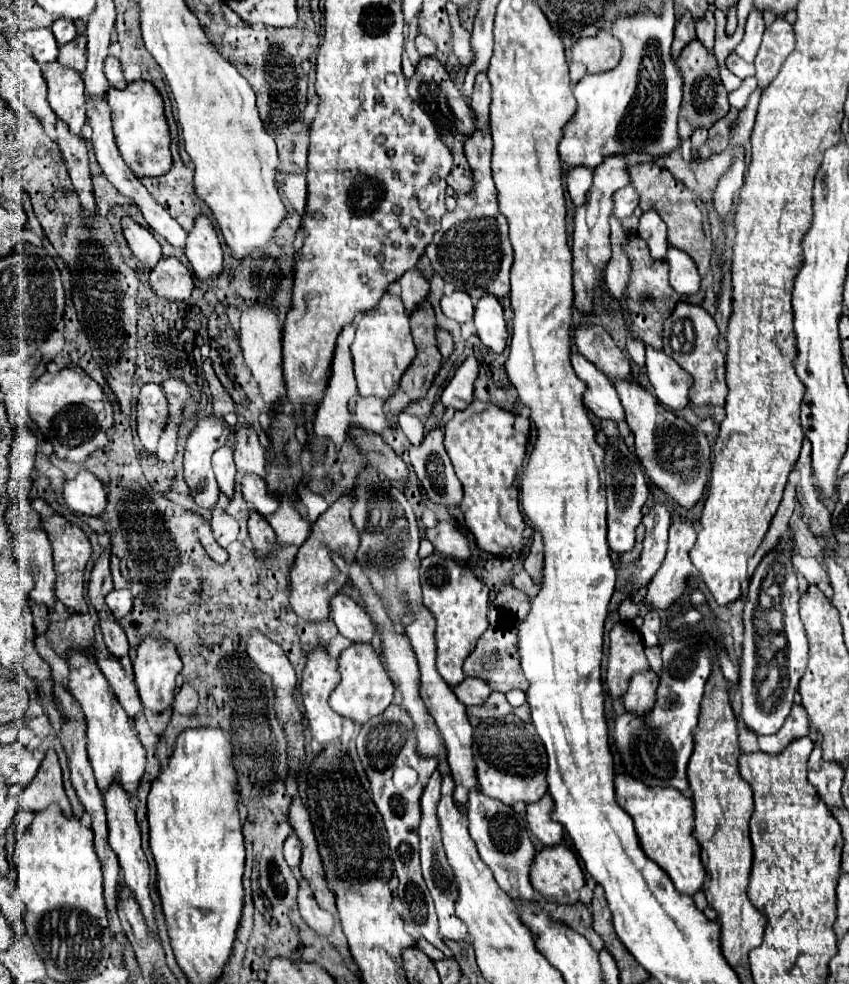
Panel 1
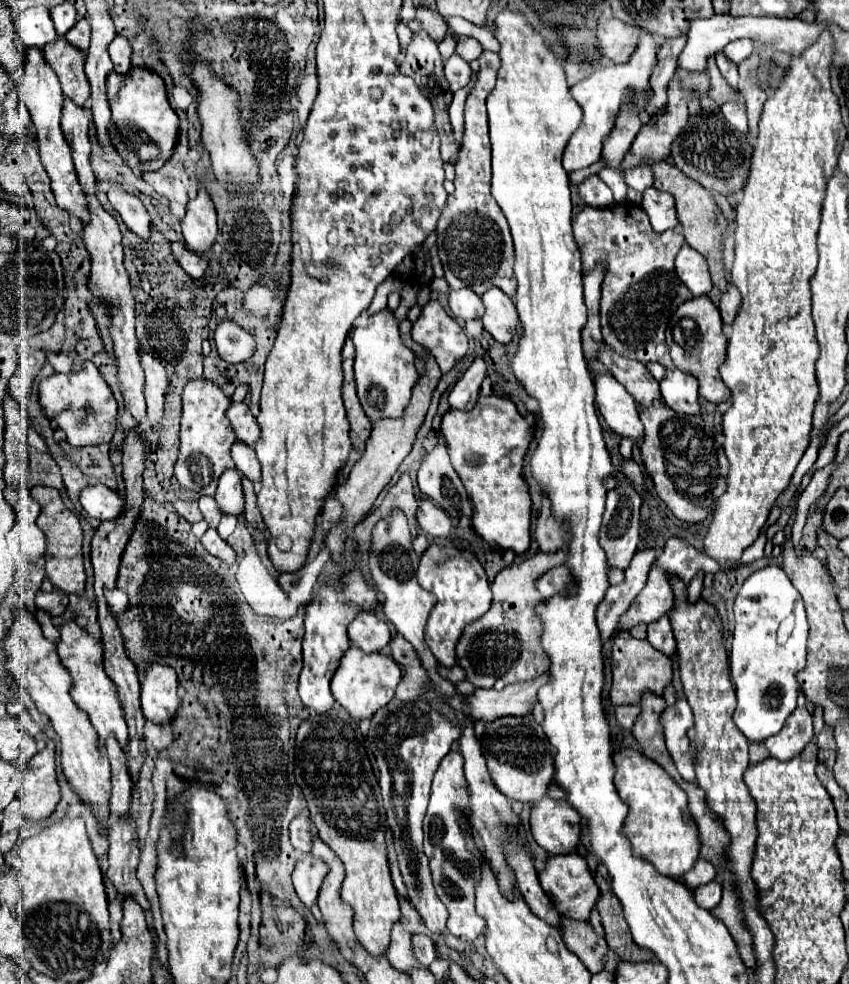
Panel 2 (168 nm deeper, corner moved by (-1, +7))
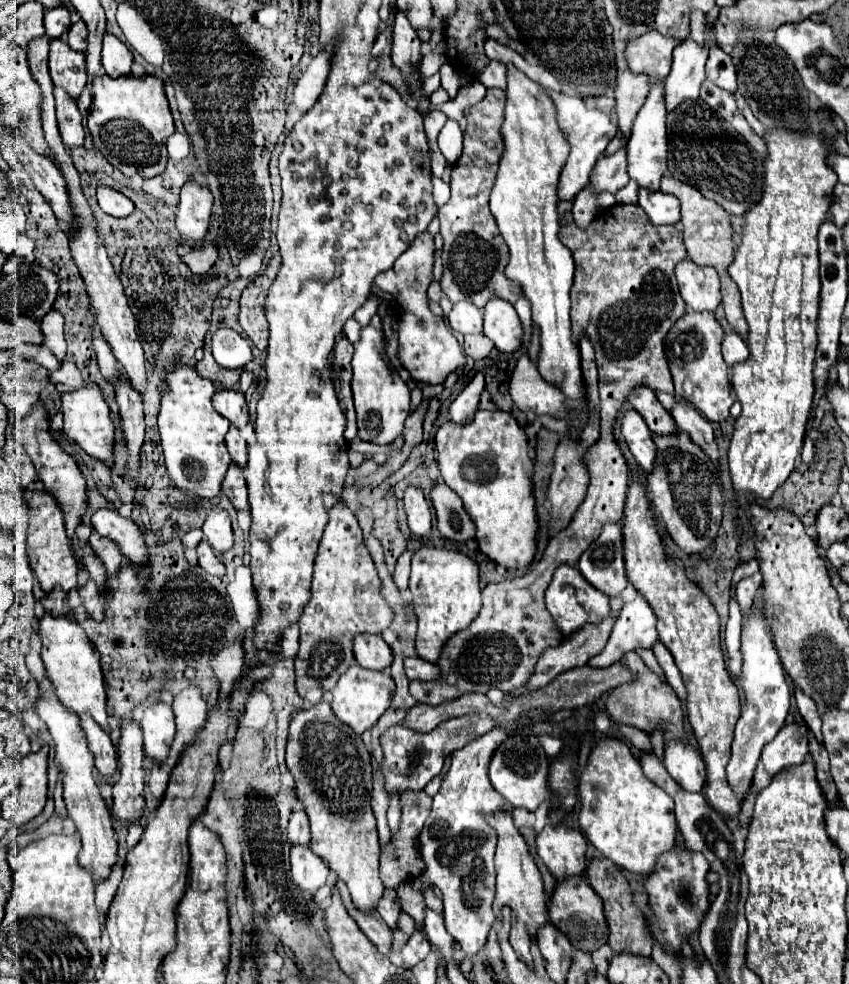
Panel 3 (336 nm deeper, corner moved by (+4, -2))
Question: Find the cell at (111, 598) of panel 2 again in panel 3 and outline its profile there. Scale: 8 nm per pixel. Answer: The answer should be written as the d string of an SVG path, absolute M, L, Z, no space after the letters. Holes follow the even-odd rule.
M88 582L86 586L80 588L80 594L82 594L82 598L84 598L84 606L86 606L88 614L90 614L94 620L102 620L104 614L106 614L106 610L104 610L104 598L102 598L102 594L98 592L96 584Z

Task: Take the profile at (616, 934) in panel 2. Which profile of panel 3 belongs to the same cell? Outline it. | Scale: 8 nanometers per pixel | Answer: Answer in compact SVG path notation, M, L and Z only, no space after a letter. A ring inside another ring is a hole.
M592 860L588 864L588 882L590 886L594 888L594 892L602 898L602 904L604 904L604 916L606 916L606 924L610 928L610 934L608 934L608 946L620 954L620 952L630 952L630 954L636 954L636 956L644 956L648 958L650 952L652 952L652 940L650 940L650 930L648 930L648 924L642 916L642 912L634 906L632 902L632 892L630 892L630 886L624 878L624 874L620 872L620 868L610 862L610 860Z

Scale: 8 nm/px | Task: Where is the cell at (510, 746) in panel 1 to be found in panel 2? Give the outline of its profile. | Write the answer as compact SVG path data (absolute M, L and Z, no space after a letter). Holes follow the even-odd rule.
M501 717L485 725L485 737L481 739L483 755L491 779L499 791L515 801L539 803L545 797L549 783L553 781L553 755L543 727L529 717Z

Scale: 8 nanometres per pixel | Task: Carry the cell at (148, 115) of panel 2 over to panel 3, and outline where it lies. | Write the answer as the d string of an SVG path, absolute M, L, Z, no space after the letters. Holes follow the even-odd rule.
M104 34L102 66L108 76L104 74L92 80L94 100L88 116L88 128L96 150L100 150L102 156L128 178L154 178L162 174L168 160L166 140L176 132L168 100L164 96L164 82L150 74L140 78L130 76L132 52L114 34Z

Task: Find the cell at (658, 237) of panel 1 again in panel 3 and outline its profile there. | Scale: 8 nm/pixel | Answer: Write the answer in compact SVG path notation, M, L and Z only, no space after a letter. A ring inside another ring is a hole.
M640 190L638 192L638 206L646 212L648 220L654 226L662 224L678 224L680 220L680 204L678 198L662 192L650 192L650 190Z

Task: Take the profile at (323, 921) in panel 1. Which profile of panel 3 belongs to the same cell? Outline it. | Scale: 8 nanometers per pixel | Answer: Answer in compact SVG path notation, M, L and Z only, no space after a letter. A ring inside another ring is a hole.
M292 846L290 850L292 864L292 880L296 886L308 894L316 894L328 880L328 866L308 848L308 846Z

